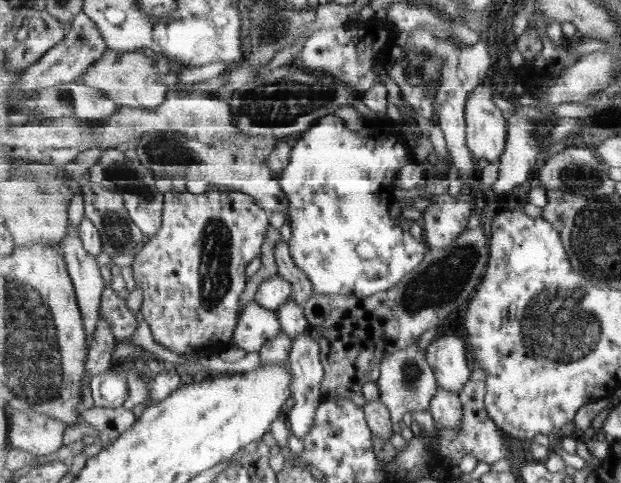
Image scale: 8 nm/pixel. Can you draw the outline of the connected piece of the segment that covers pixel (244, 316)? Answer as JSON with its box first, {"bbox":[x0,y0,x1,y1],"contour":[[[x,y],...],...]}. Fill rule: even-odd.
{"bbox":[232,300,282,353],"contour":[[[251,300],[240,312],[232,345],[248,352],[258,353],[269,340],[282,332],[278,312],[267,310],[257,300]]]}

